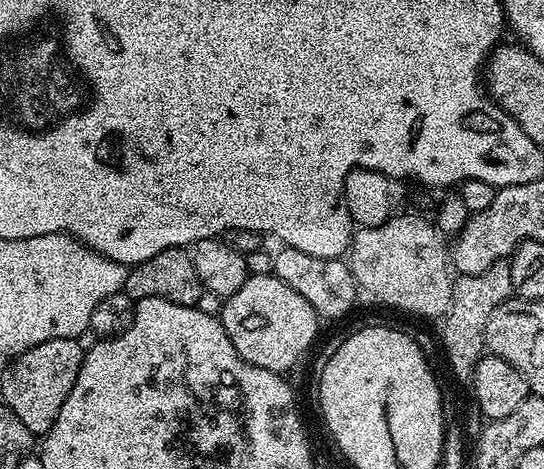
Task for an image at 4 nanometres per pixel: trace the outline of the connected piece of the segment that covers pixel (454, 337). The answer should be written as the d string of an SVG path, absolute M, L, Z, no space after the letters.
M507 260L494 263L494 267L482 271L482 275L460 275L453 280L452 298L447 313L442 317L442 322L444 321L442 353L448 356L448 365L458 380L464 383L471 382L481 357L486 353L484 348L486 323L490 315L494 315L494 307L498 307L512 296L512 280Z

